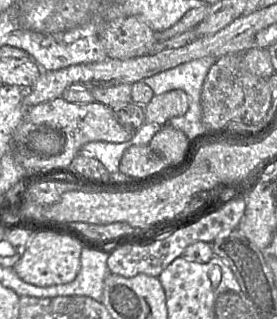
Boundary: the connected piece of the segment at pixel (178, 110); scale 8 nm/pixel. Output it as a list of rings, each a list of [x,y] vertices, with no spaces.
[[[183,90],[155,95],[144,106],[145,123],[164,126],[171,118],[183,116],[189,109],[189,96]]]

